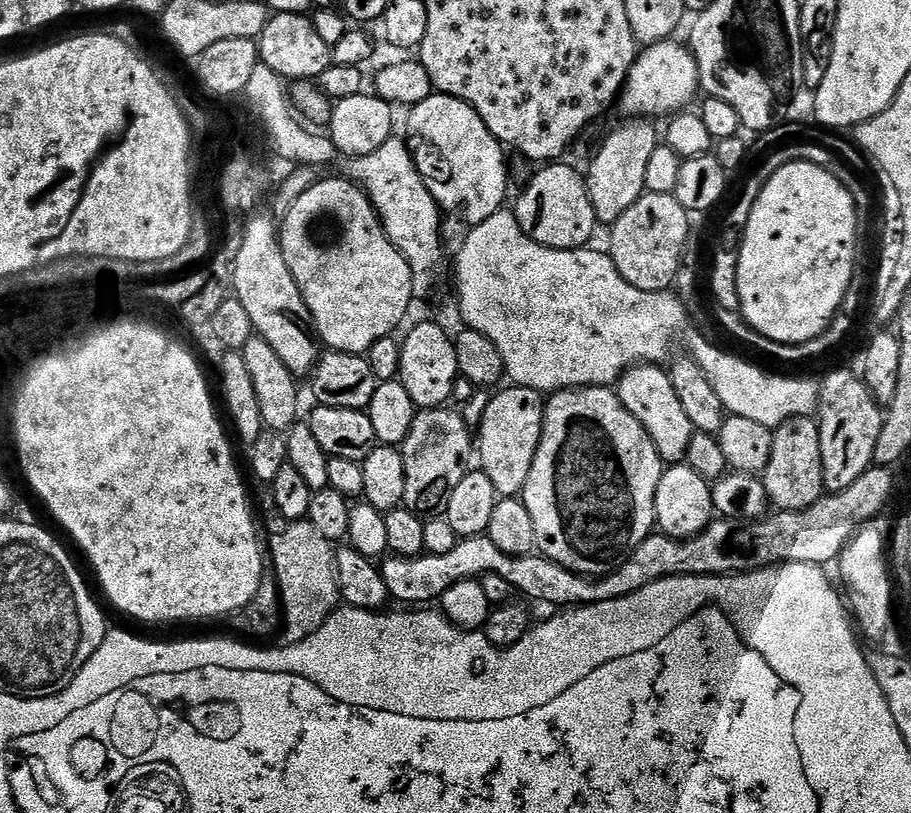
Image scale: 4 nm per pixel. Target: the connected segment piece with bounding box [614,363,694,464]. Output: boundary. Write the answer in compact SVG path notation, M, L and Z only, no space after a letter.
M643 363L627 368L616 381L614 391L622 406L626 406L626 410L630 410L638 422L642 422L661 460L668 464L679 464L687 457L694 429L678 399L678 390L674 390L674 382L670 382L667 371L660 364Z

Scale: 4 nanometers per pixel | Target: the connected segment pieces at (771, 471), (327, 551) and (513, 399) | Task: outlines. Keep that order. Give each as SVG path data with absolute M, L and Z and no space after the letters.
M795 416L774 429L770 462L762 479L771 507L781 512L802 511L825 495L820 425L812 416Z
M307 520L291 521L285 533L270 536L268 542L268 554L271 565L272 562L274 564L272 570L281 594L284 627L281 643L296 645L316 633L339 605L339 586L335 578L336 552L333 543L319 534Z
M501 387L493 395L486 414L482 414L478 429L478 468L494 482L497 497L516 498L523 493L526 478L530 478L530 466L534 466L534 454L538 454L546 400L529 388L507 387Z

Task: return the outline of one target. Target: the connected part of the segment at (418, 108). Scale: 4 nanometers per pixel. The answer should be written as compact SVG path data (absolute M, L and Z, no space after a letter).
M434 94L411 105L407 112L409 152L441 213L457 212L471 226L501 212L508 196L506 149L490 134L478 110L453 96Z

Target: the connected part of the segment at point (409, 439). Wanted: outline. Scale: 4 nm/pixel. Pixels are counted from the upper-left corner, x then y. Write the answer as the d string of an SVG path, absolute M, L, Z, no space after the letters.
M445 406L442 408L426 408L417 411L414 422L410 426L410 434L406 434L404 443L402 445L402 453L404 456L405 464L405 496L403 500L403 507L409 508L410 511L415 512L417 516L421 518L432 518L437 514L443 513L447 509L448 503L450 502L450 494L454 494L454 490L458 487L458 482L462 482L462 478L468 475L470 471L470 465L468 463L473 463L474 460L474 432L473 429L466 426L463 415L459 411L456 412L452 409L452 406Z

